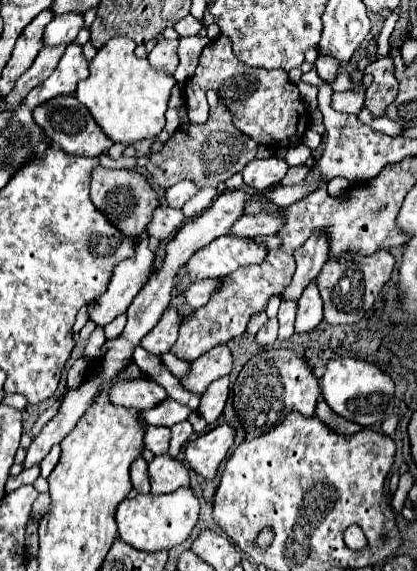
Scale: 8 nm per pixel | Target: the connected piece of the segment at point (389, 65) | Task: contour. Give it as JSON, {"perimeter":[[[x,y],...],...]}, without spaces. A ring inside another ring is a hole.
{"perimeter":[[[390,56],[372,62],[364,74],[372,76],[372,82],[366,90],[364,106],[370,110],[374,118],[386,114],[386,106],[390,106],[398,94],[398,80],[394,76],[394,62]]]}

